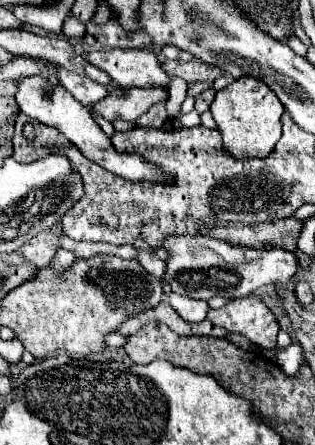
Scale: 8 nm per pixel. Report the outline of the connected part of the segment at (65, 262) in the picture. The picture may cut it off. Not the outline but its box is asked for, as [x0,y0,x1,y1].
[51,249,75,273]

